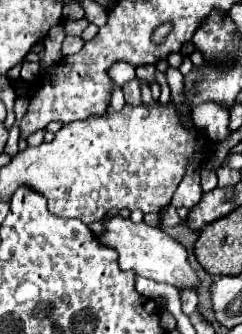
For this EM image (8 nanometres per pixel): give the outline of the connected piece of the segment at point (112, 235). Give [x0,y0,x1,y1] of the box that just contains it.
[96,215,198,289]

